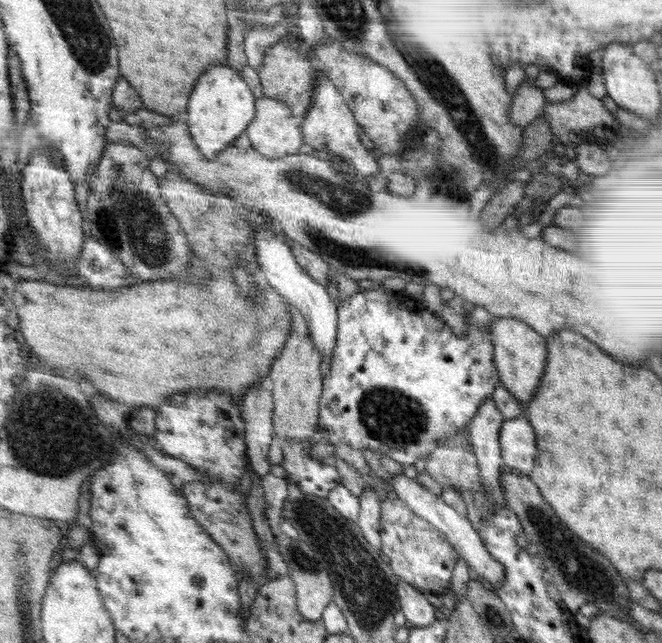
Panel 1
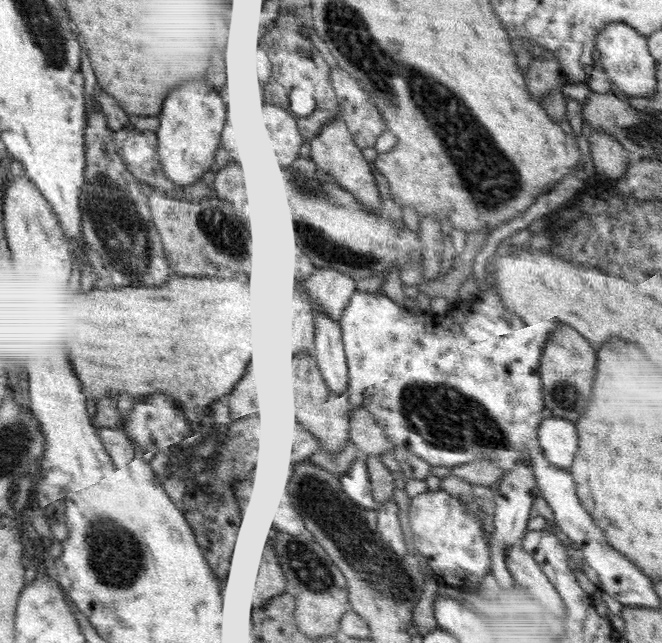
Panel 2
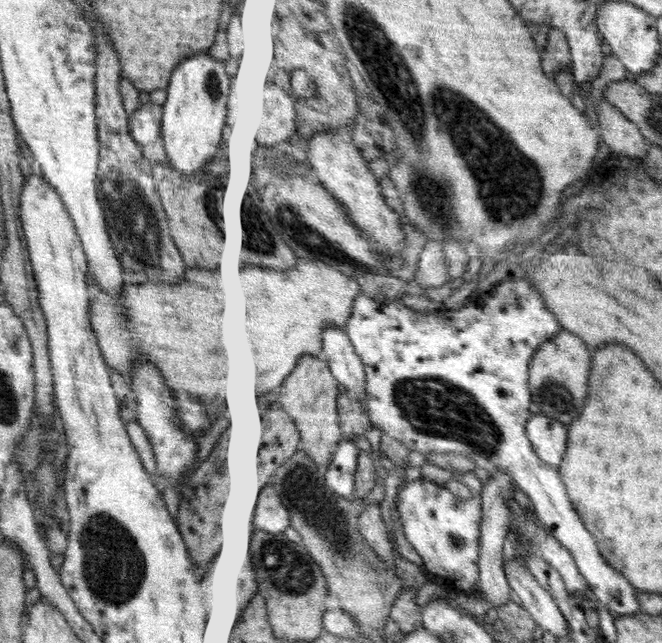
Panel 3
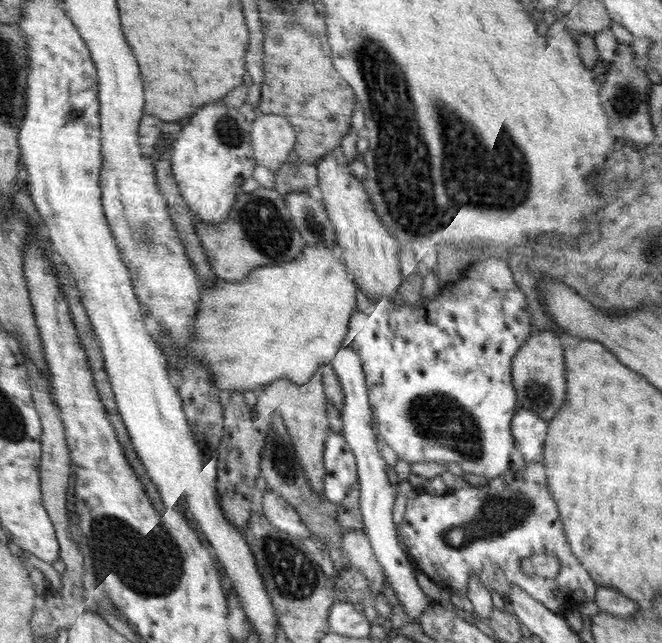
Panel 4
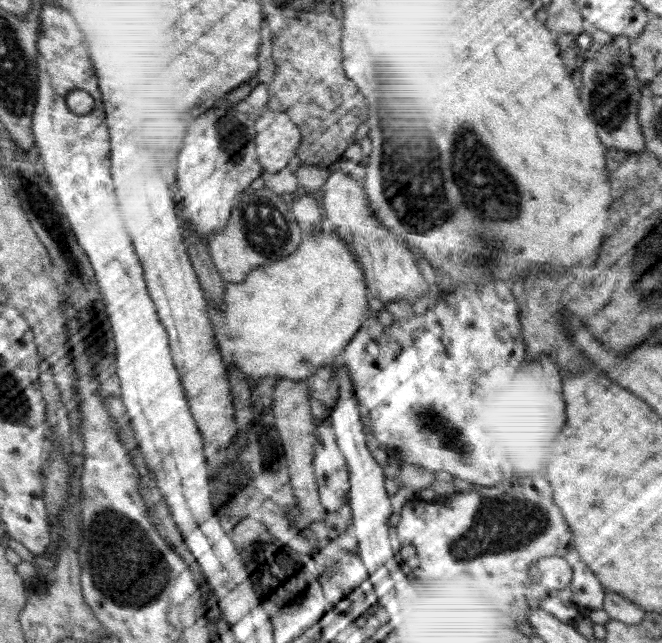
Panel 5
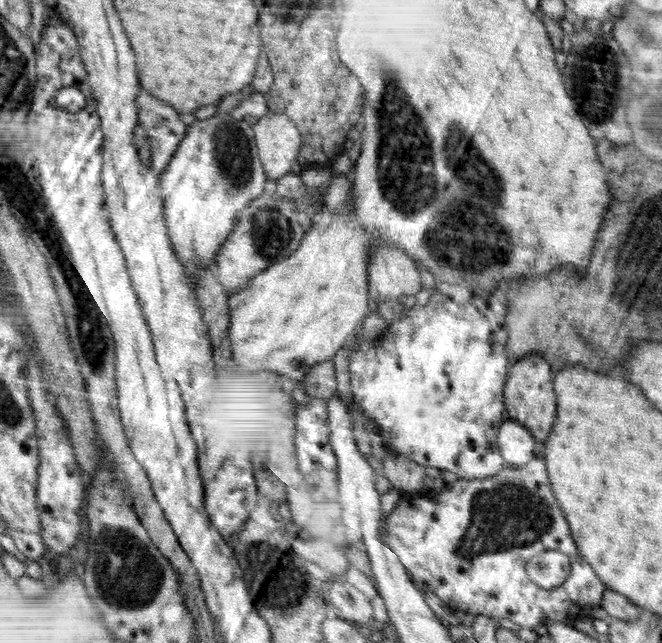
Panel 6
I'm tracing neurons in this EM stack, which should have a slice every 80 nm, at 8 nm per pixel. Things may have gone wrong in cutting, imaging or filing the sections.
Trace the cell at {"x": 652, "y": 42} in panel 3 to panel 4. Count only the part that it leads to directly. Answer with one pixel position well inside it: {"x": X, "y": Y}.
{"x": 629, "y": 4}

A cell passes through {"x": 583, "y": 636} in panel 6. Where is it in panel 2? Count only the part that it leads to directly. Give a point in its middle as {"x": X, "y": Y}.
{"x": 527, "y": 572}

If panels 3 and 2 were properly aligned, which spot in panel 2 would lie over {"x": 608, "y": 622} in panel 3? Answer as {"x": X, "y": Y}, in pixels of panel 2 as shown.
{"x": 618, "y": 613}

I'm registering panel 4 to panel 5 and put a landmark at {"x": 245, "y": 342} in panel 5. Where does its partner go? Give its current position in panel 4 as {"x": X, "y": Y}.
{"x": 242, "y": 346}

